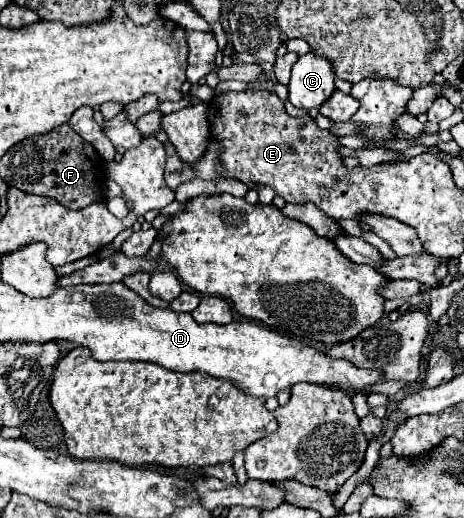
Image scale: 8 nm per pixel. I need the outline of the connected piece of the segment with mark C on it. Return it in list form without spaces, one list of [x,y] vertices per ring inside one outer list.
[[[313,53],[297,59],[291,71],[289,101],[295,107],[313,109],[321,107],[335,91],[335,73],[331,61]]]

